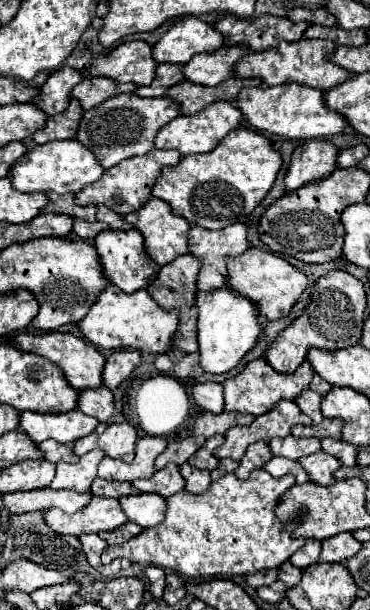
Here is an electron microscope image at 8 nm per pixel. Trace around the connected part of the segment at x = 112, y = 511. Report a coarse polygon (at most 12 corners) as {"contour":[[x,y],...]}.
{"contour":[[92,496],[80,512],[44,512],[56,534],[114,530],[126,516],[114,498]]}

